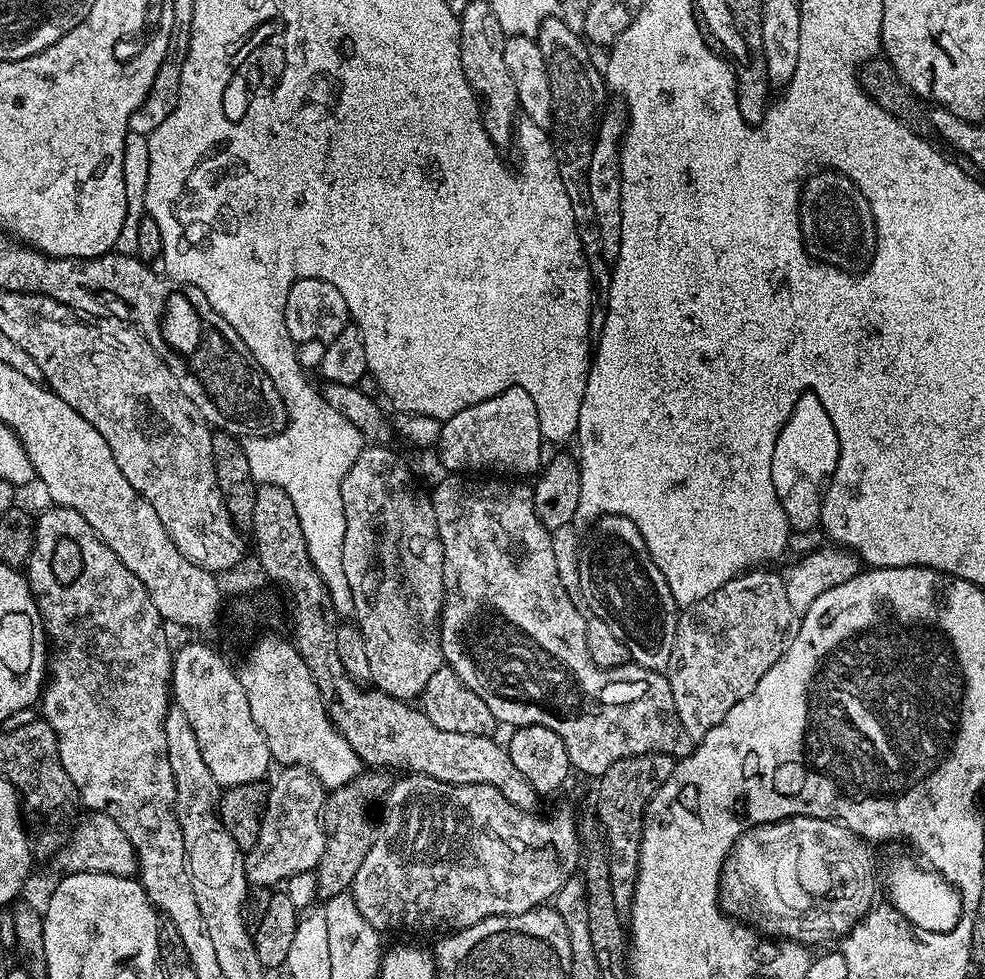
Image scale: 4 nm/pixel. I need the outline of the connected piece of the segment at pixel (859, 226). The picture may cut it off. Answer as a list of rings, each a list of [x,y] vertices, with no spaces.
[[[816,170],[803,181],[800,190],[800,229],[804,249],[812,255],[813,260],[820,260],[823,264],[844,266],[847,265],[847,260],[852,260],[855,256],[867,257],[876,247],[876,223],[872,218],[872,207],[854,186],[854,182],[841,172]]]

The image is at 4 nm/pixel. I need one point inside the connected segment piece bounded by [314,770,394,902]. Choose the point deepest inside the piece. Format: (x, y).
(349, 826)

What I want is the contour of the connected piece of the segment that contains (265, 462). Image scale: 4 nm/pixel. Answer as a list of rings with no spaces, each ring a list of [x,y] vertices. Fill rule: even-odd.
[[[315,383],[306,386],[306,406],[287,408],[288,423],[280,432],[270,436],[253,436],[243,441],[246,462],[250,462],[250,474],[257,485],[273,484],[278,486],[294,502],[294,511],[298,514],[298,522],[302,526],[302,538],[306,538],[306,550],[310,554],[310,562],[314,562],[314,570],[322,578],[332,603],[332,610],[337,617],[355,617],[354,594],[350,594],[350,582],[346,582],[346,569],[342,567],[342,542],[346,538],[346,514],[342,510],[342,478],[350,474],[350,466],[358,458],[358,454],[366,447],[363,434],[334,406],[324,401],[323,395]]]

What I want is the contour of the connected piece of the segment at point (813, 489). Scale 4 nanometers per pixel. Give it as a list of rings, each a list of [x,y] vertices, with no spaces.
[[[803,392],[786,418],[778,442],[774,442],[774,458],[770,462],[770,478],[774,478],[774,490],[788,519],[789,529],[808,532],[821,523],[824,501],[829,495],[828,483],[840,463],[837,425],[813,392]]]

